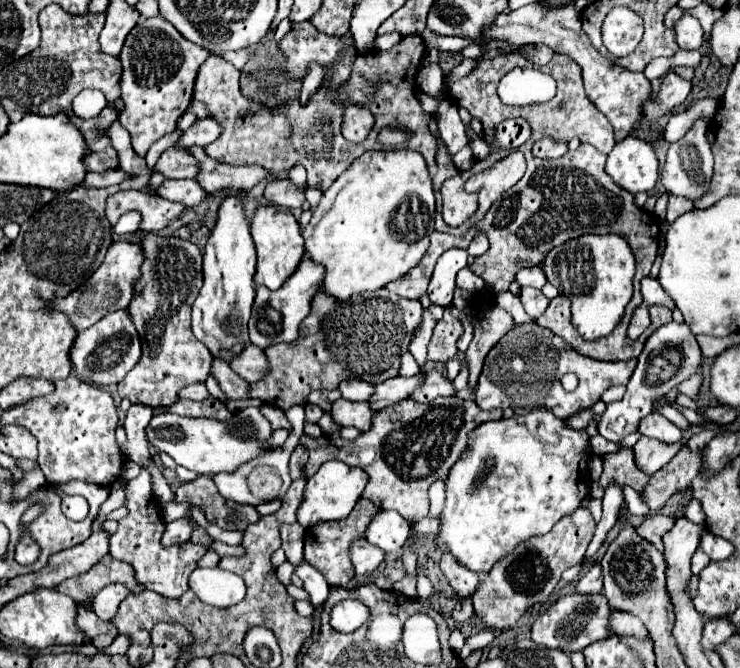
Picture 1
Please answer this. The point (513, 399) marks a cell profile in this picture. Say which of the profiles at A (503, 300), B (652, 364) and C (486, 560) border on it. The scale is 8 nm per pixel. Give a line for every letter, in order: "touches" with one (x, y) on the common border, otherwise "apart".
A: touches (525, 323)
B: touches (633, 371)
C: touches (544, 408)

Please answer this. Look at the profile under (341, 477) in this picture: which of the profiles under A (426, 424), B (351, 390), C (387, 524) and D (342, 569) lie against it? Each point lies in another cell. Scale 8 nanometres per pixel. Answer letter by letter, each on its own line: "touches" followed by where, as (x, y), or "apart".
A: touches (359, 467)
B: apart
C: apart
D: touches (335, 520)

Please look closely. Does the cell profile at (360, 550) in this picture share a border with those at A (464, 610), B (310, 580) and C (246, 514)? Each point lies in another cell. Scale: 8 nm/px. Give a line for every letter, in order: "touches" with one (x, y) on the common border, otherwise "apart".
A: apart
B: apart
C: apart

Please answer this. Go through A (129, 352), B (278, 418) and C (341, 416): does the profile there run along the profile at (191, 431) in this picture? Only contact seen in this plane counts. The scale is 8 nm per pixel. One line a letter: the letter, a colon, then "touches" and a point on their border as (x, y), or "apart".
A: apart
B: touches (266, 419)
C: apart

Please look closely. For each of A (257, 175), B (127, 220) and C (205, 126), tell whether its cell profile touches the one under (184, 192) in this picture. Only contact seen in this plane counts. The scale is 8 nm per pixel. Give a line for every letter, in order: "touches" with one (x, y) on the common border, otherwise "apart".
A: touches (201, 186)
B: apart
C: apart

